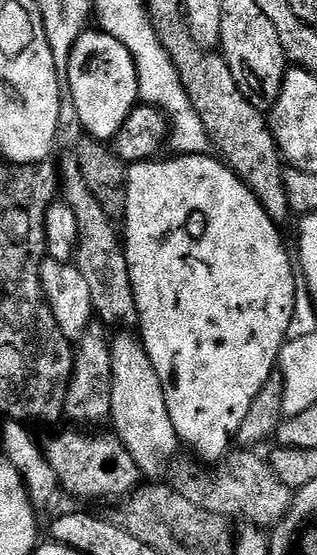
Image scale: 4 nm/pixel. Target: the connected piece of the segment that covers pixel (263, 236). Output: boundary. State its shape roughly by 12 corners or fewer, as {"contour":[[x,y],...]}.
{"contour":[[215,155],[123,241],[176,439],[229,455],[294,260]]}

